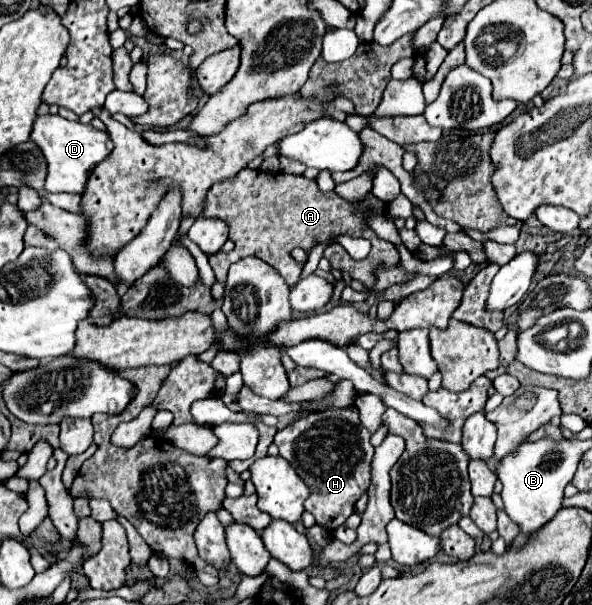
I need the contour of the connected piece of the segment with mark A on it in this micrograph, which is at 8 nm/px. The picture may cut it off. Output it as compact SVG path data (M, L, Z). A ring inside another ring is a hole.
M244 168L242 172L238 172L236 178L226 180L226 208L224 182L214 184L214 188L210 188L206 196L204 216L226 220L230 226L230 240L236 244L234 250L228 254L210 256L210 266L216 274L216 280L220 284L226 284L226 272L236 258L258 256L264 262L270 262L270 266L280 272L288 286L294 286L298 282L302 264L292 258L292 248L302 248L306 254L310 254L312 248L316 248L318 244L326 244L322 256L328 258L332 268L348 272L352 280L358 280L370 288L370 284L374 282L374 268L378 268L378 264L386 264L386 268L398 264L396 246L378 238L366 222L366 218L370 218L372 214L384 214L384 210L380 210L384 206L386 204L372 192L368 192L366 198L360 202L350 202L340 198L336 192L320 192L316 180L308 180L304 176L290 176L282 172L268 174L262 170ZM338 236L360 236L370 240L372 250L368 258L352 260L348 252L336 242Z

